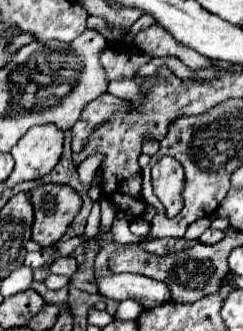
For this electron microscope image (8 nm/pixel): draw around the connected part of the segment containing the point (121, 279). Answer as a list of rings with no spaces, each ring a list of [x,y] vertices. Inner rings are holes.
[[[135,273],[101,275],[101,277],[93,277],[91,283],[99,289],[101,295],[109,299],[115,299],[115,301],[137,299],[145,309],[163,305],[171,299],[171,291],[167,289],[167,285]]]

